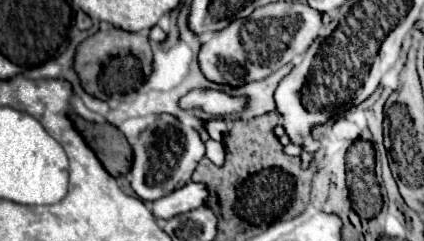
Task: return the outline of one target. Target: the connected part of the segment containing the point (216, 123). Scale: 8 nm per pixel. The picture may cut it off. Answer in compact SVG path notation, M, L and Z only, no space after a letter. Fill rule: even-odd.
M211 118L204 122L204 126L210 138L216 141L222 141L226 131L226 123L220 118Z

